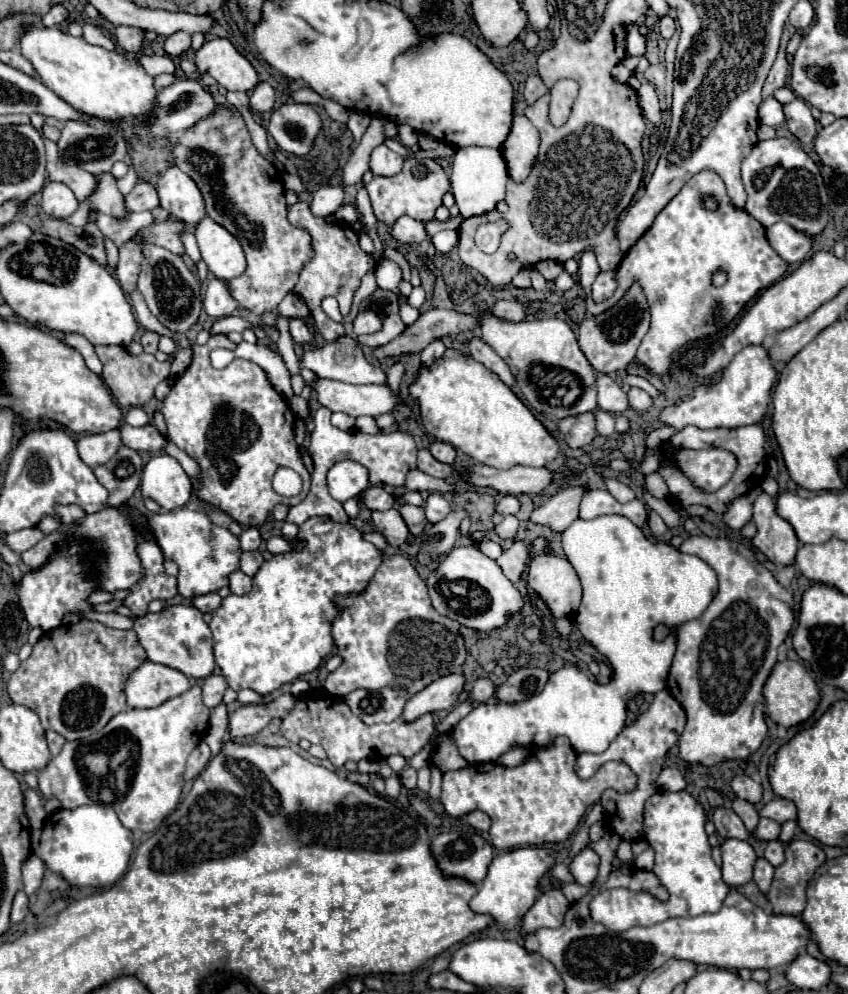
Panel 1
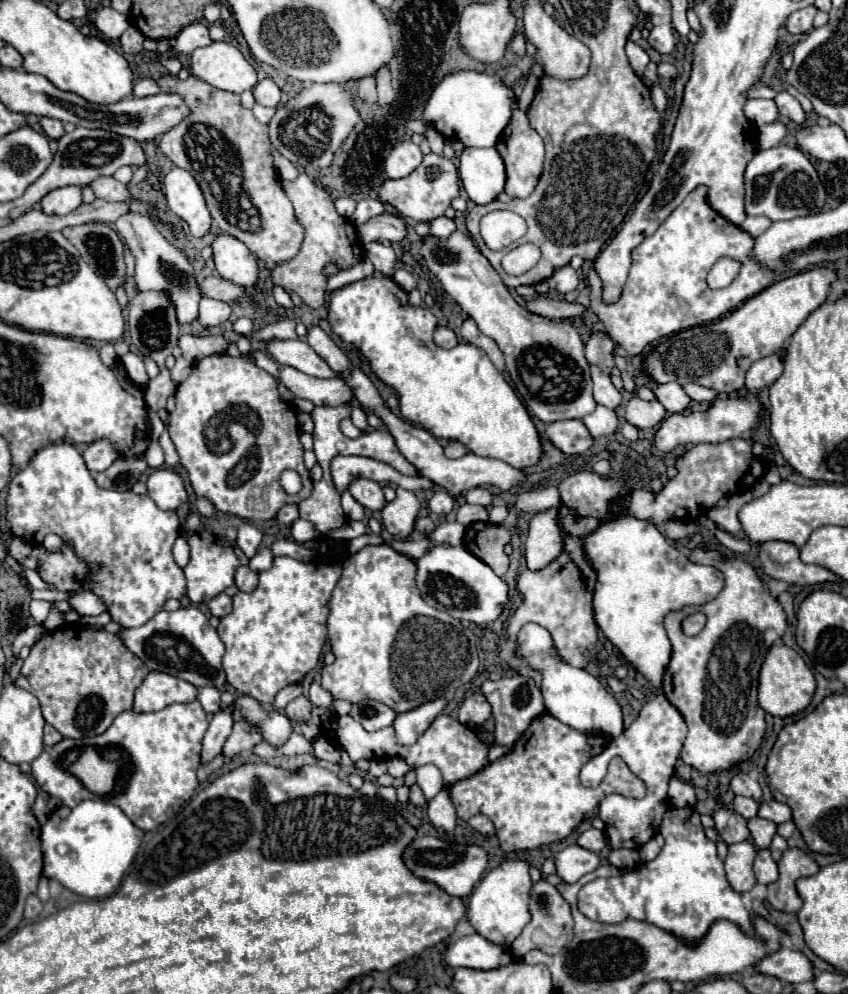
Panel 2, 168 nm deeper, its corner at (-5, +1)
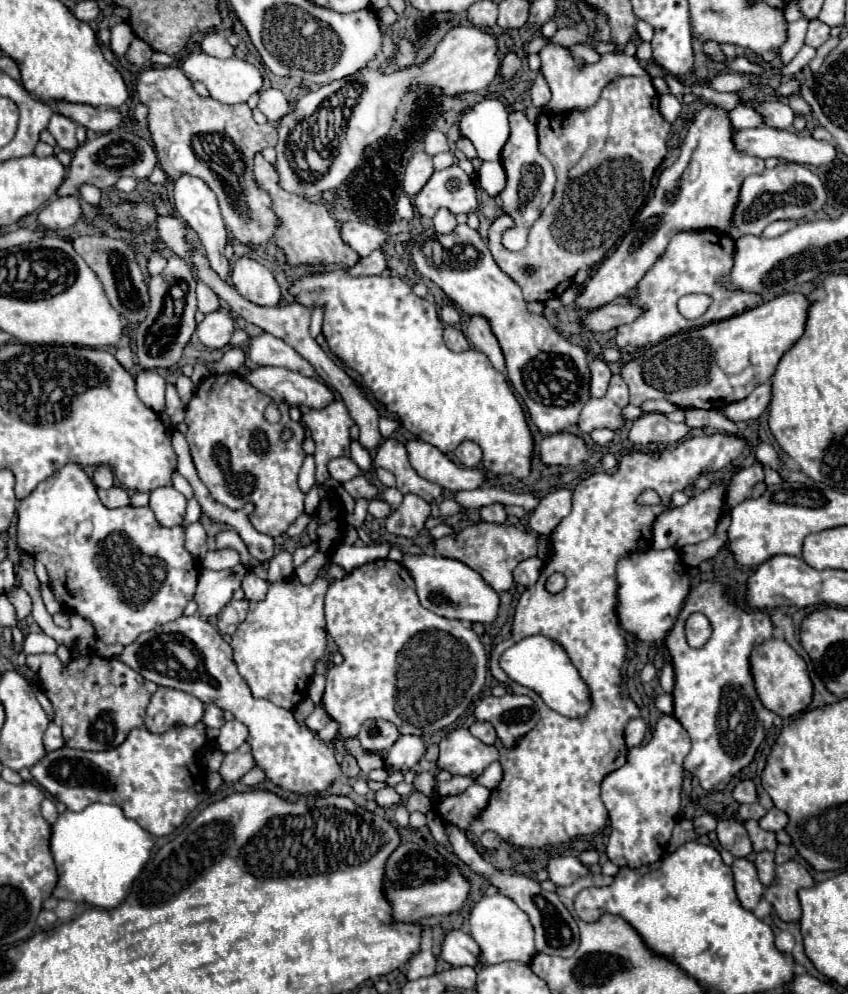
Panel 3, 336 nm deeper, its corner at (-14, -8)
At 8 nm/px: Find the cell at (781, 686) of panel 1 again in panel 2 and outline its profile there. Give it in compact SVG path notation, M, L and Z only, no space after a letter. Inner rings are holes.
M774 643L774 647L768 651L764 665L760 669L760 685L758 685L758 703L760 707L776 717L790 717L796 713L802 713L816 691L816 681L804 659L784 643Z

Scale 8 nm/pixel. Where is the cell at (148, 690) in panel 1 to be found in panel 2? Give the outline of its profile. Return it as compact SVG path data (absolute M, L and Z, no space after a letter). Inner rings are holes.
M150 671L134 697L134 711L152 713L160 711L172 703L186 703L198 695L198 689L184 679L166 675L160 671Z

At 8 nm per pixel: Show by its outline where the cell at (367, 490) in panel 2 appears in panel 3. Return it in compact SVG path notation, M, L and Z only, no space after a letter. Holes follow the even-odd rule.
M359 474L359 476L355 476L355 478L351 478L351 480L347 480L347 482L343 482L341 484L353 498L367 498L367 500L373 500L373 498L377 498L377 488L375 488L375 484L371 484L363 474Z

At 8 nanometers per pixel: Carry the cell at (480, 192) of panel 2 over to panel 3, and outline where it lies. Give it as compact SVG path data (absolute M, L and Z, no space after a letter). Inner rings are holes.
M483 162L477 172L481 188L489 196L497 196L505 188L505 170L501 162Z

